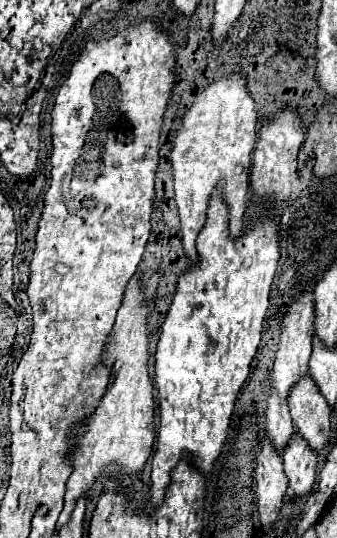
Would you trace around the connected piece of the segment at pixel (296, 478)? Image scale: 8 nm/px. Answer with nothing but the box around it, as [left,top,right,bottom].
[282,435,318,497]

